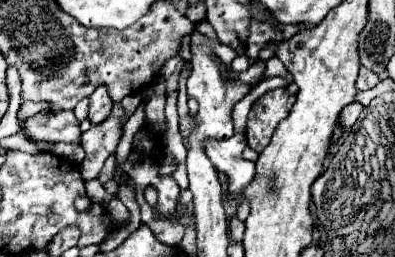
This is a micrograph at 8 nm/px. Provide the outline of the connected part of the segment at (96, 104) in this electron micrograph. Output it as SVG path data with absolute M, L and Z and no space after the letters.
M97 87L93 91L93 95L89 97L89 121L91 121L91 125L103 123L109 117L111 109L113 109L113 101L111 101L107 89Z

